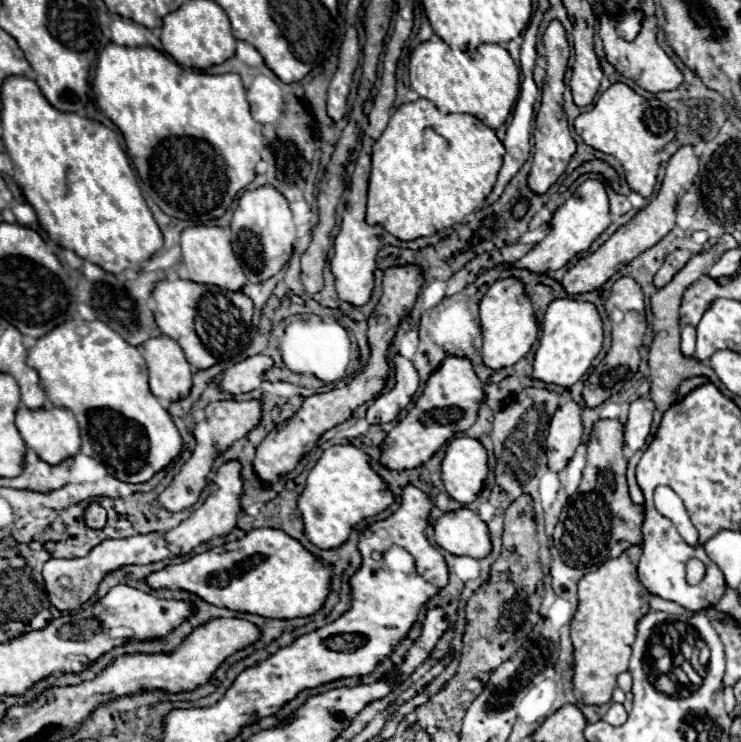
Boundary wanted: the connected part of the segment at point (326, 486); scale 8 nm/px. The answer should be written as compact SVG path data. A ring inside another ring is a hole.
M333 445L327 449L307 475L297 509L303 517L307 539L319 549L335 549L349 537L353 525L365 517L373 517L393 503L393 493L385 481L371 469L369 457L353 445Z

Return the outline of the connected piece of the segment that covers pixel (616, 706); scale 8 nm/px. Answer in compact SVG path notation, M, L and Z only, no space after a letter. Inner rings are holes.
M611 703L611 709L609 709L609 713L605 715L605 721L609 721L611 725L623 725L625 721L627 721L628 713L621 703ZM615 715L615 717L613 717Z

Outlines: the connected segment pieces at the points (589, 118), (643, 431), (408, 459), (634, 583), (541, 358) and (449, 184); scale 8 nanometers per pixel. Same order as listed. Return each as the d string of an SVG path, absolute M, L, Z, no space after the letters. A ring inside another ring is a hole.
M615 83L597 99L591 111L581 113L575 119L575 131L585 145L593 147L595 151L613 155L623 167L627 185L647 199L653 193L657 181L657 153L675 137L677 117L669 115L673 113L667 109L667 105L663 105L661 111L657 111L655 101L643 99L625 83Z
M641 397L631 403L629 417L625 423L625 445L631 451L639 451L645 445L645 439L649 435L651 419L653 419L653 407L647 397Z
M447 357L427 379L427 385L421 397L415 401L413 409L409 409L409 413L387 433L381 445L379 463L395 471L415 469L423 465L443 443L447 443L453 435L467 431L475 423L481 401L483 401L483 389L481 381L473 371L471 361L463 357ZM451 407L457 409L443 411Z
M633 545L617 559L605 561L597 571L579 579L579 607L571 621L573 641L573 693L577 703L609 703L619 673L627 671L631 645L637 633L637 621L649 611L649 591L637 577L641 547Z
M577 299L553 301L543 317L541 339L535 353L533 377L547 385L571 387L591 367L591 361L603 347L603 323L593 303Z
M417 99L413 103L403 103L401 107L397 107L393 117L389 119L387 129L383 131L383 135L373 145L373 153L371 153L373 167L371 167L371 175L369 175L369 197L367 197L367 223L369 225L381 225L385 231L389 231L391 235L395 235L397 239L403 239L403 241L413 241L413 239L419 239L419 237L429 237L429 235L435 235L435 233L439 233L443 229L459 225L459 223L465 221L467 215L471 215L473 211L477 211L477 209L481 209L485 205L485 199L493 191L497 175L501 171L503 155L505 155L505 147L497 139L495 131L491 127L483 125L473 115L467 115L467 113L449 113L449 115L445 115L427 99Z

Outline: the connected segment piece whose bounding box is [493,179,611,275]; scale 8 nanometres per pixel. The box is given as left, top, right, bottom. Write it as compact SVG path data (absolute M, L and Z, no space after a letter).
M587 179L553 213L553 217L549 221L549 233L545 235L543 241L539 241L519 261L515 261L515 263L499 263L493 269L515 267L515 269L527 269L527 271L537 273L537 275L543 275L543 273L553 271L553 269L561 269L571 257L575 257L581 251L587 251L591 247L591 243L607 229L609 223L611 223L611 215L609 215L609 201L607 201L605 185L601 181L597 181L597 179Z

